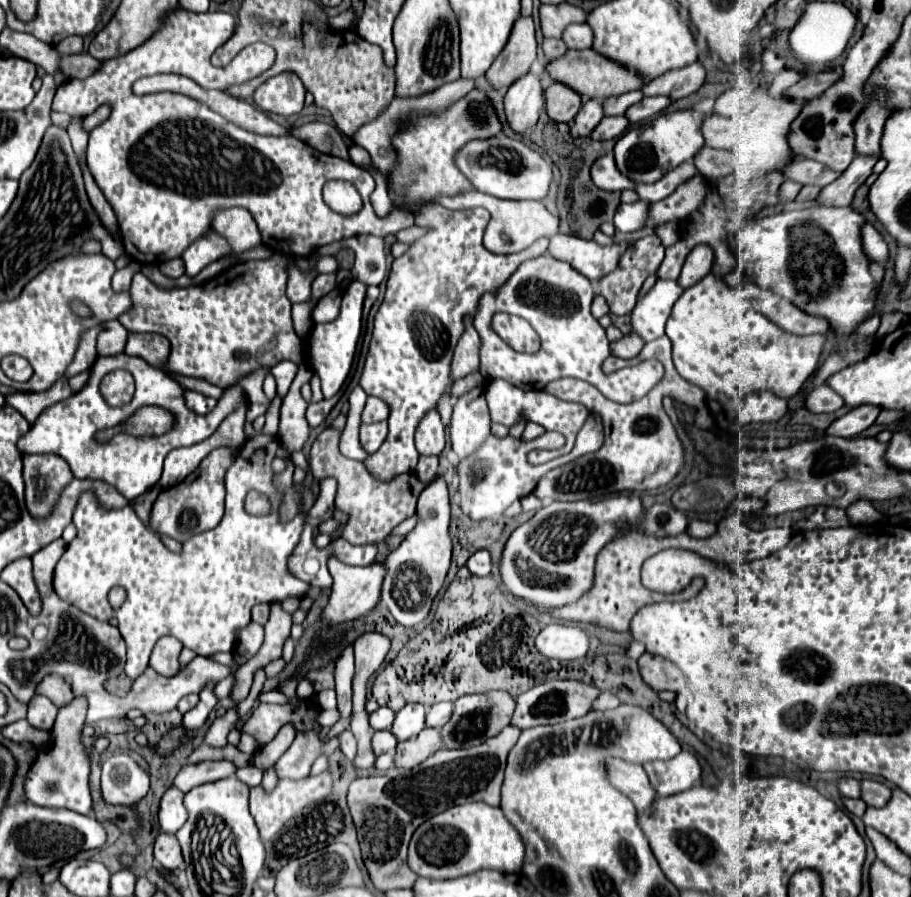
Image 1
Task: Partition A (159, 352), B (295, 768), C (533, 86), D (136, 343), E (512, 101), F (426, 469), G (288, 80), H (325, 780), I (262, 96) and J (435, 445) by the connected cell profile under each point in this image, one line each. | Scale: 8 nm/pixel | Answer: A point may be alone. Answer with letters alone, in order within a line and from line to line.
A D
B
C E
F
G I
H
J

